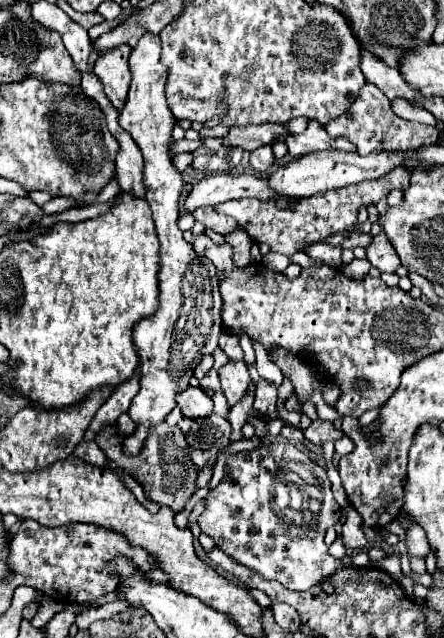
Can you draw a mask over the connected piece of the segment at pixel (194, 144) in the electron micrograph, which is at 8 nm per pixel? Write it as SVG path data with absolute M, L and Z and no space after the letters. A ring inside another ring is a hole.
M182 139L182 141L176 141L174 145L172 145L172 153L174 155L178 155L178 153L184 153L184 151L194 151L194 149L198 149L202 145L202 139L198 139L198 141L188 141L188 139Z

